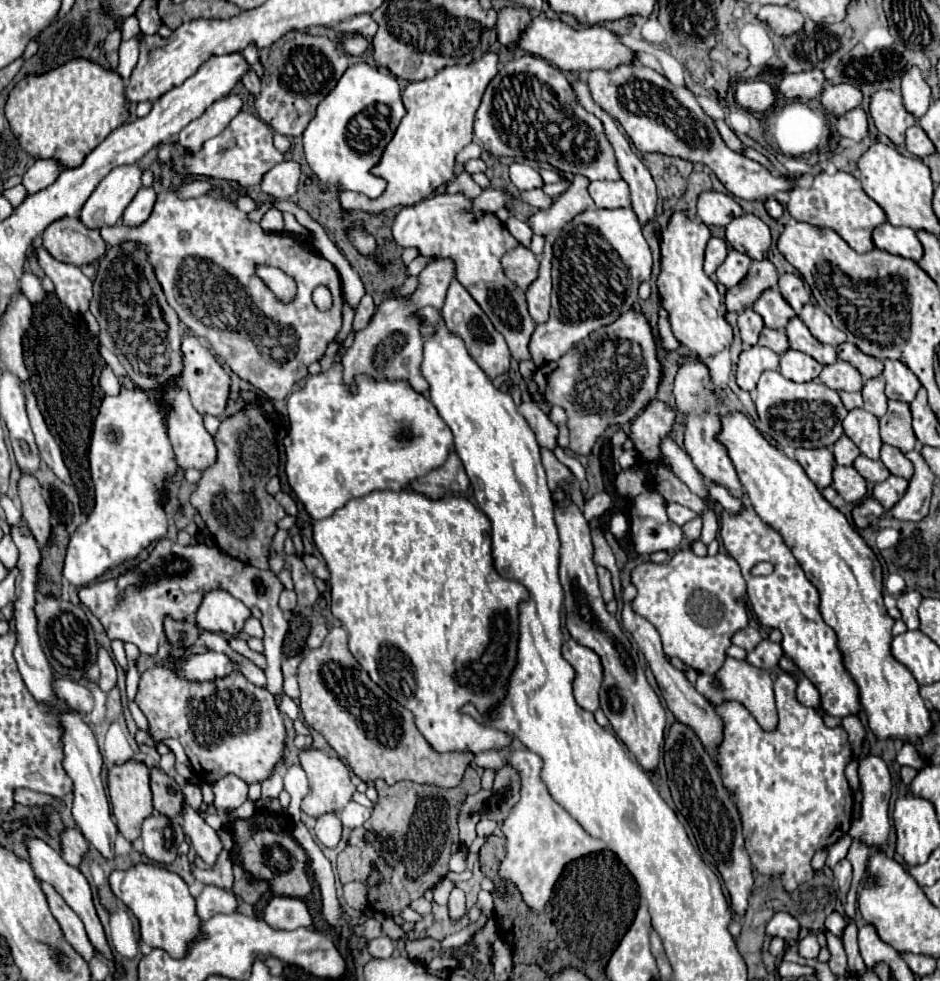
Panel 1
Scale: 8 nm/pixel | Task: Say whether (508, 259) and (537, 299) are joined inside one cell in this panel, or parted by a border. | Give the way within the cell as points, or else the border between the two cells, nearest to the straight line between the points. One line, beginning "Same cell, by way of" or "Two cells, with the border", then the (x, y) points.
Two cells, with the border (525, 290), (528, 289), (528, 287), (536, 280), (536, 277), (538, 277), (540, 257)

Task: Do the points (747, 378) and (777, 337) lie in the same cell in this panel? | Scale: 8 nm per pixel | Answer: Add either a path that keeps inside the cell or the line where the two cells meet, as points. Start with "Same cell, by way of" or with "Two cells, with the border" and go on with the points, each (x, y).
Two cells, with the border (757, 344), (772, 349), (774, 353), (777, 353), (780, 356)

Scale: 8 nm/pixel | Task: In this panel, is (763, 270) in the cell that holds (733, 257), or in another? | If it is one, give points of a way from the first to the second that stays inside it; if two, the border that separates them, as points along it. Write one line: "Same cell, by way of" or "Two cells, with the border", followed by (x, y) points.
Two cells, with the border (727, 290), (738, 285), (738, 283), (740, 283), (740, 281), (742, 281), (742, 279), (746, 277), (753, 260)

